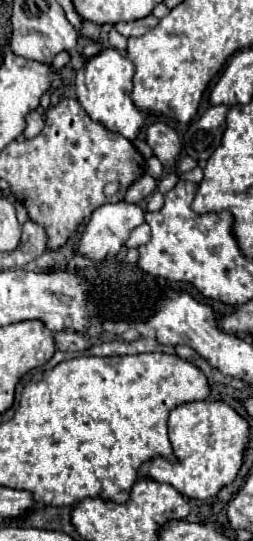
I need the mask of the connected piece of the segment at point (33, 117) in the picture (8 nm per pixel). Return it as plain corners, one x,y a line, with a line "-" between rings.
30,111
28,117
26,117
26,129
24,129
24,137
36,137
40,133
44,125
44,117
38,113
38,111

